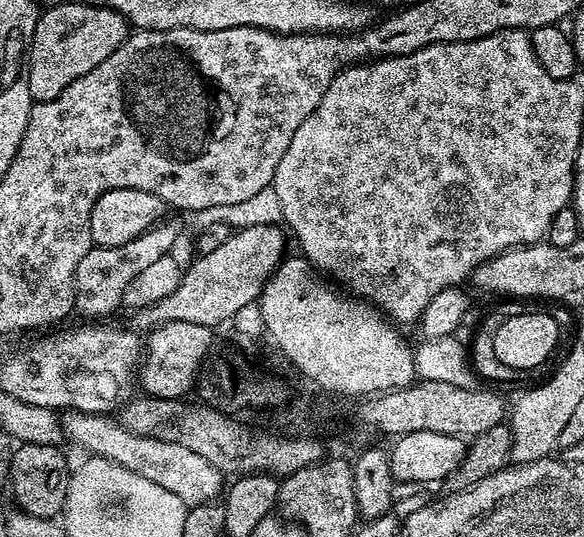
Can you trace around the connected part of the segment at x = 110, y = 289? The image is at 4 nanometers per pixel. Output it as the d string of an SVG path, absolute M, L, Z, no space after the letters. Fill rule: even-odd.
M160 224L152 230L146 230L136 240L120 246L91 246L88 256L80 260L74 277L74 310L82 313L86 320L106 320L109 314L123 309L124 292L128 284L144 268L148 268L160 256L171 253L175 248L174 241L180 237L177 225Z

